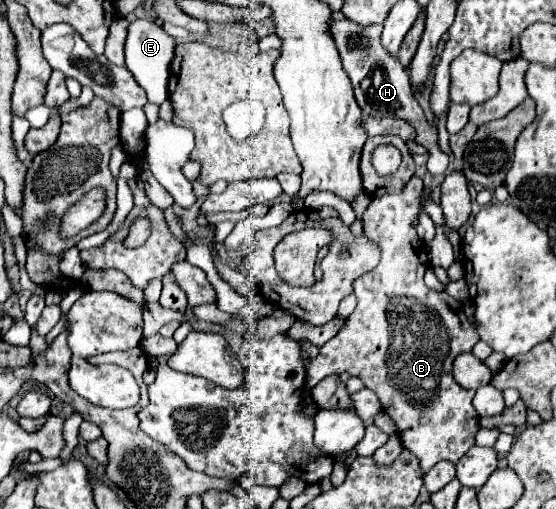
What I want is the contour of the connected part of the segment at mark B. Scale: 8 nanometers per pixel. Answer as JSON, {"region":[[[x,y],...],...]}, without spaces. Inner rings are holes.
{"region":[[[412,177],[408,187],[402,193],[376,197],[366,209],[364,233],[374,243],[380,245],[382,261],[374,271],[354,281],[358,307],[348,317],[346,327],[336,337],[332,337],[326,345],[322,345],[318,357],[310,361],[306,369],[304,387],[312,389],[316,387],[316,383],[320,383],[328,375],[350,373],[350,375],[360,377],[364,385],[378,395],[384,411],[396,423],[398,435],[404,447],[410,449],[420,459],[420,467],[426,473],[442,459],[458,463],[458,459],[474,445],[474,435],[478,431],[478,415],[472,407],[474,391],[462,389],[454,381],[452,361],[456,359],[458,353],[472,351],[472,347],[480,341],[480,337],[478,335],[474,337],[476,331],[466,319],[460,301],[452,299],[454,305],[450,307],[448,295],[442,295],[442,297],[436,297],[436,309],[430,301],[430,289],[424,283],[424,273],[428,269],[427,248],[416,235],[416,221],[420,213],[420,199],[418,199],[420,193],[422,193],[422,181],[418,177]]]}

